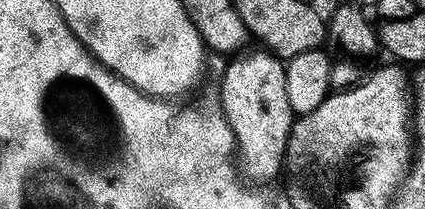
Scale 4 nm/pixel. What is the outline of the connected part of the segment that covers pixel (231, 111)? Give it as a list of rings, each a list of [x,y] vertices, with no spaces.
[[[263,48],[255,49],[241,52],[229,61],[232,63],[220,78],[218,106],[232,129],[234,146],[238,151],[238,166],[243,177],[253,178],[248,179],[253,183],[264,184],[260,182],[270,181],[279,170],[281,173],[285,165],[294,115],[290,100],[286,97],[285,63]]]

